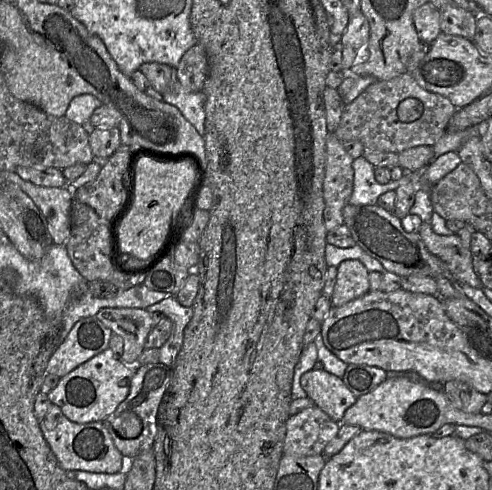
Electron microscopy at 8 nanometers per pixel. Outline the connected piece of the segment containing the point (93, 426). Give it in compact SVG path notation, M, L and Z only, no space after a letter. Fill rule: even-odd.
M51 403L39 425L45 440L65 471L81 470L108 474L121 472L123 455L114 445L108 429L101 421L83 424L72 422L59 406Z

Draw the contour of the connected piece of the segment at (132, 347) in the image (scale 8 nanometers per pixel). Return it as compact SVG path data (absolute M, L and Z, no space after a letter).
M102 308L96 318L123 339L120 360L136 364L152 329L151 313L140 308Z

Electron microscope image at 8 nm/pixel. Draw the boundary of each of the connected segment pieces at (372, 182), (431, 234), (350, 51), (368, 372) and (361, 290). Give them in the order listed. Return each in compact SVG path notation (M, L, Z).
M363 155L353 160L352 167L353 191L348 203L355 206L376 204L384 192L395 191L400 185L412 181L408 173L405 173L399 180L378 183L374 177L375 167Z
M423 222L417 232L427 249L442 261L458 265L462 269L473 267L470 248L462 245L457 234L449 236L436 234L430 222Z
M361 11L352 13L348 25L341 35L342 71L347 73L351 67L364 58L370 36L370 27L367 18Z
M348 364L342 377L347 388L358 398L374 390L388 377L388 372L366 364Z
M355 259L342 261L337 266L336 282L330 297L332 306L342 306L369 291L369 272Z

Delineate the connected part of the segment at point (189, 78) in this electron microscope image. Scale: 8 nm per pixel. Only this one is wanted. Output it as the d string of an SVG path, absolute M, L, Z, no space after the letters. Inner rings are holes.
M196 42L174 69L181 88L190 92L202 90L208 76L208 58L204 47Z

